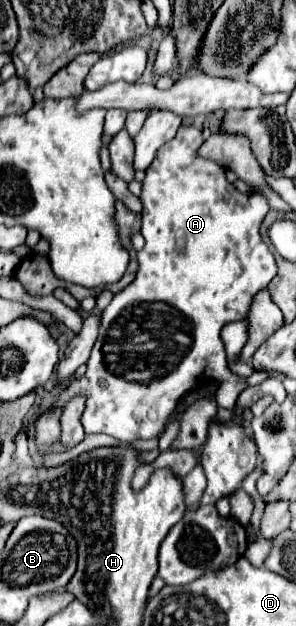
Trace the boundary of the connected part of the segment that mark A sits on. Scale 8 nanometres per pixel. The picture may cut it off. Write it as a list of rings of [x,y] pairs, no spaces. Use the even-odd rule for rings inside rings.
[[[182,125],[176,133],[176,137],[168,143],[164,143],[158,153],[156,153],[156,159],[152,161],[152,165],[146,169],[146,177],[142,181],[142,205],[144,205],[144,211],[142,211],[142,237],[146,239],[146,245],[144,249],[138,251],[138,275],[136,279],[126,287],[122,289],[120,293],[114,295],[112,303],[104,309],[102,313],[102,327],[100,327],[100,335],[98,335],[98,341],[92,349],[92,355],[88,359],[88,371],[82,379],[72,379],[58,395],[58,399],[52,403],[52,407],[42,413],[36,423],[34,423],[34,439],[36,439],[36,447],[40,453],[46,453],[48,449],[52,449],[58,441],[60,441],[60,417],[62,417],[62,411],[66,407],[66,403],[74,397],[86,397],[86,409],[82,413],[82,427],[86,433],[106,433],[122,443],[132,443],[136,439],[158,439],[168,423],[168,417],[172,415],[172,411],[176,409],[176,405],[180,403],[180,399],[190,393],[192,389],[198,389],[206,383],[210,383],[212,379],[216,381],[222,381],[224,385],[224,407],[234,411],[236,407],[236,399],[240,395],[240,391],[246,387],[246,379],[244,377],[238,377],[234,373],[230,373],[228,369],[228,361],[226,361],[226,351],[224,351],[224,345],[222,345],[222,339],[220,339],[220,329],[226,325],[226,323],[232,323],[236,319],[244,319],[250,311],[250,303],[252,303],[252,297],[264,289],[270,279],[276,275],[276,263],[274,263],[274,257],[268,249],[268,245],[262,241],[262,235],[260,235],[260,227],[262,227],[262,221],[264,217],[268,215],[270,211],[270,205],[268,205],[268,199],[260,193],[240,193],[234,189],[232,183],[226,181],[226,173],[224,169],[214,163],[214,161],[208,161],[208,159],[200,159],[196,155],[196,149],[202,145],[202,133],[196,129],[196,127],[188,127],[188,125]]]

